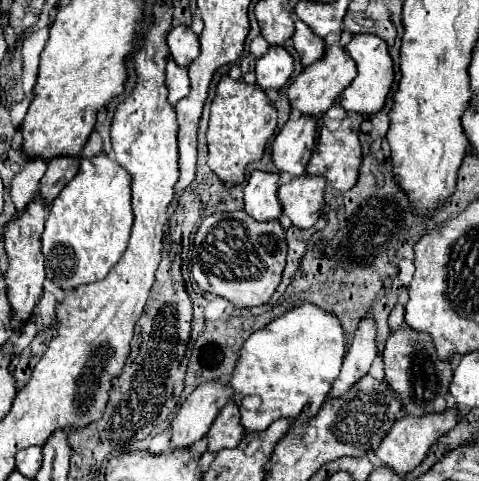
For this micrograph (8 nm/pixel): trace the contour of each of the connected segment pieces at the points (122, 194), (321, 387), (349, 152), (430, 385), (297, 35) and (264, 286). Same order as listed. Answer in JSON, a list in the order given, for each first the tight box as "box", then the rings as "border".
[{"box":[42,156,134,292],"border":[[[110,156],[82,158],[76,178],[56,196],[42,232],[46,278],[64,292],[102,280],[126,250],[134,224],[130,206],[130,174]]]},{"box":[230,302,348,432],"border":[[[310,302],[300,304],[298,308],[280,316],[278,320],[256,330],[244,342],[240,350],[240,360],[230,378],[230,386],[234,388],[234,402],[240,408],[242,426],[246,428],[246,432],[262,432],[278,418],[296,418],[304,408],[308,408],[310,414],[316,414],[324,404],[336,376],[340,374],[340,366],[346,352],[348,342],[344,340],[340,320],[336,320],[332,312],[324,312]]]},{"box":[306,102,362,192],"border":[[[336,102],[328,112],[322,114],[320,120],[322,120],[322,126],[320,126],[318,142],[316,142],[316,148],[312,152],[310,162],[306,166],[306,172],[308,174],[324,174],[332,188],[346,192],[356,184],[358,172],[362,166],[362,146],[358,140],[362,116],[340,108],[340,104]]]},{"box":[384,324,452,416],"border":[[[408,324],[398,330],[392,330],[386,348],[384,348],[384,370],[386,380],[392,390],[402,398],[404,410],[414,416],[422,416],[426,412],[444,412],[448,406],[448,384],[452,382],[452,364],[444,364],[444,360],[436,360],[436,348],[432,348],[432,336],[424,336],[424,332],[412,332]]]},{"box":[292,20,326,66],"border":[[[296,20],[296,32],[292,36],[294,40],[294,48],[300,54],[300,60],[304,66],[320,60],[324,56],[326,44],[320,36],[316,36],[302,20]]]},{"box":[192,210,288,308],"border":[[[244,210],[204,218],[192,248],[192,276],[200,290],[222,296],[238,308],[264,306],[280,284],[288,246],[278,220],[258,222]]]}]

